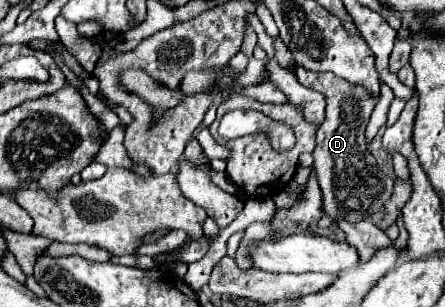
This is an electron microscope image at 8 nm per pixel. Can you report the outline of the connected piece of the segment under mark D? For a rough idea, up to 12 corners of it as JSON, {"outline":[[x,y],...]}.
{"outline":[[298,67],[326,97],[314,167],[324,213],[358,223],[394,181],[368,151],[378,99]]}

